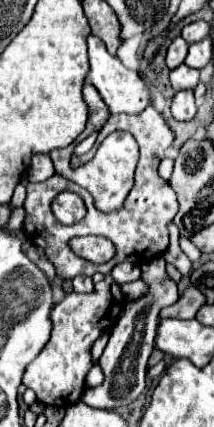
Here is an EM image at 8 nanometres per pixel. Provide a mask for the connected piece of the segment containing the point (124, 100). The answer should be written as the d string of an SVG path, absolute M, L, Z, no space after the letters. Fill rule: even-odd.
M94 35L88 37L88 61L90 61L90 73L86 75L86 79L98 89L104 103L108 105L110 115L114 115L114 113L140 113L150 103L150 91L144 85L140 73L124 67L118 57L110 55L106 51L106 47L102 45L100 37L94 37Z

